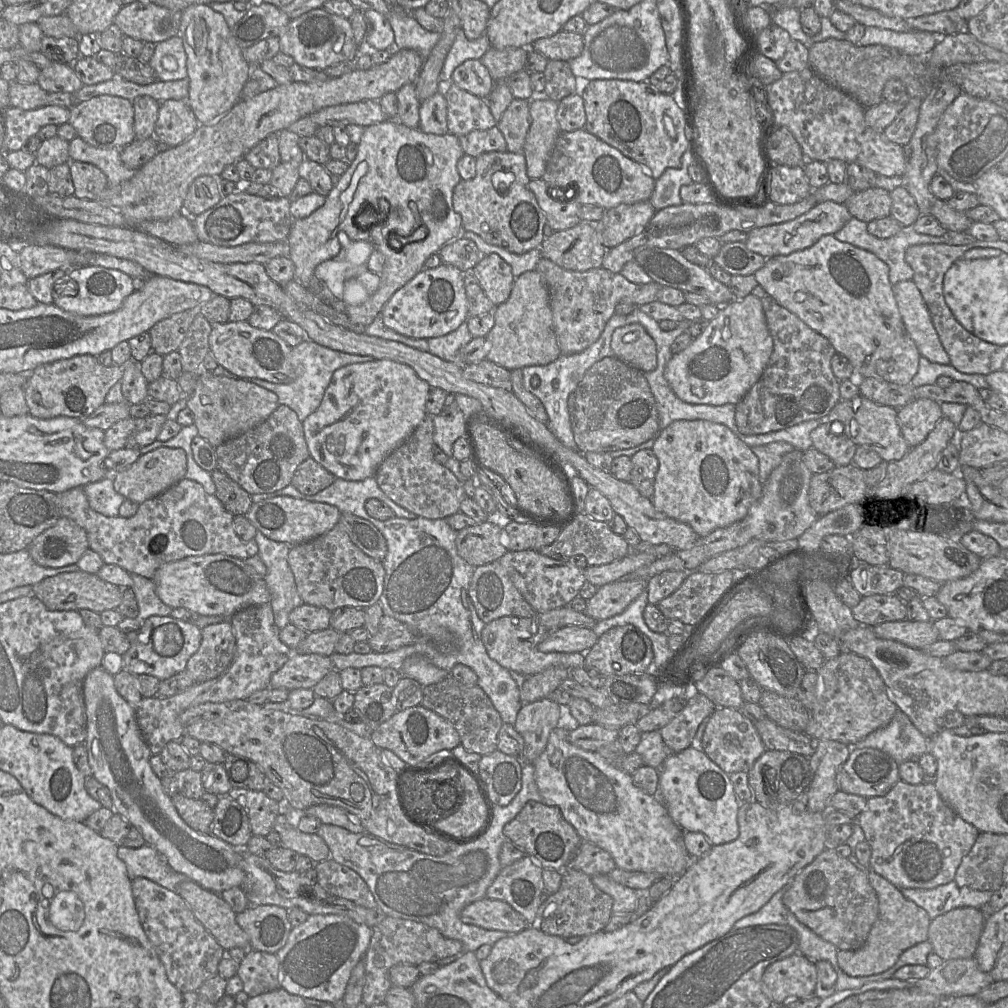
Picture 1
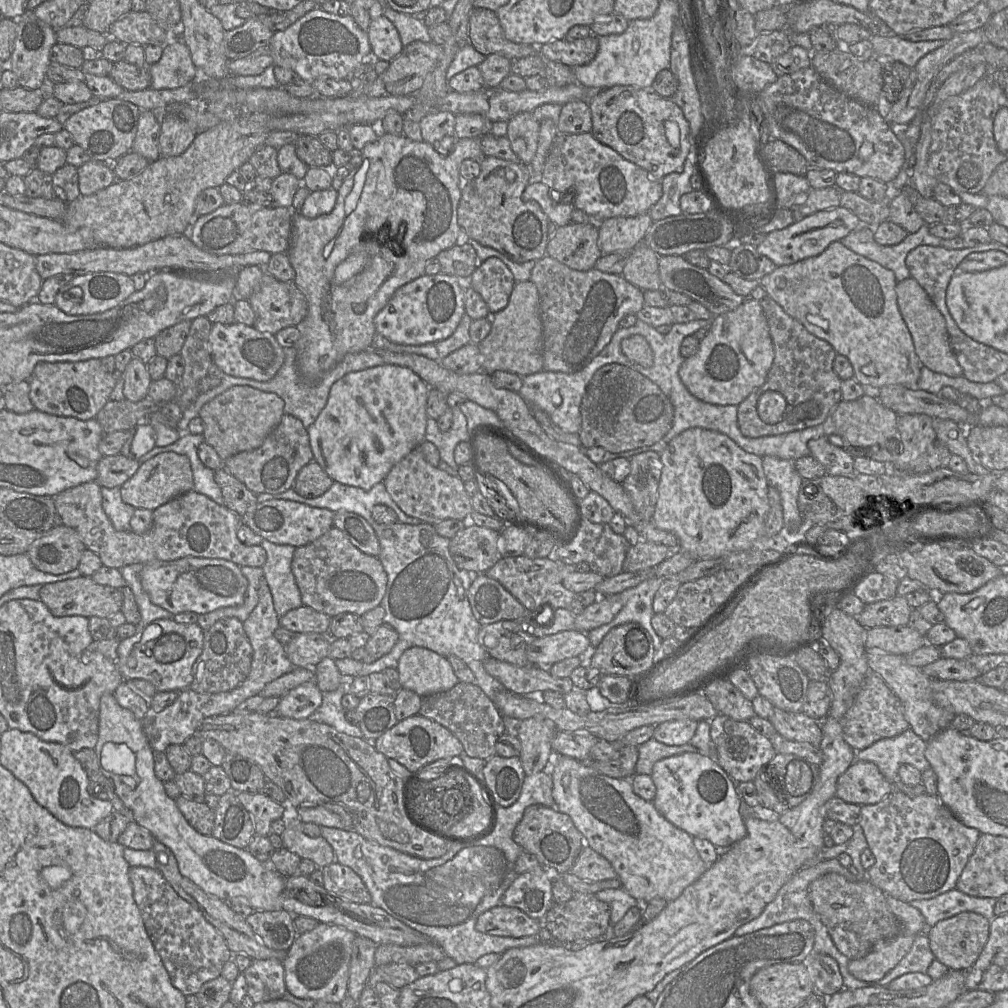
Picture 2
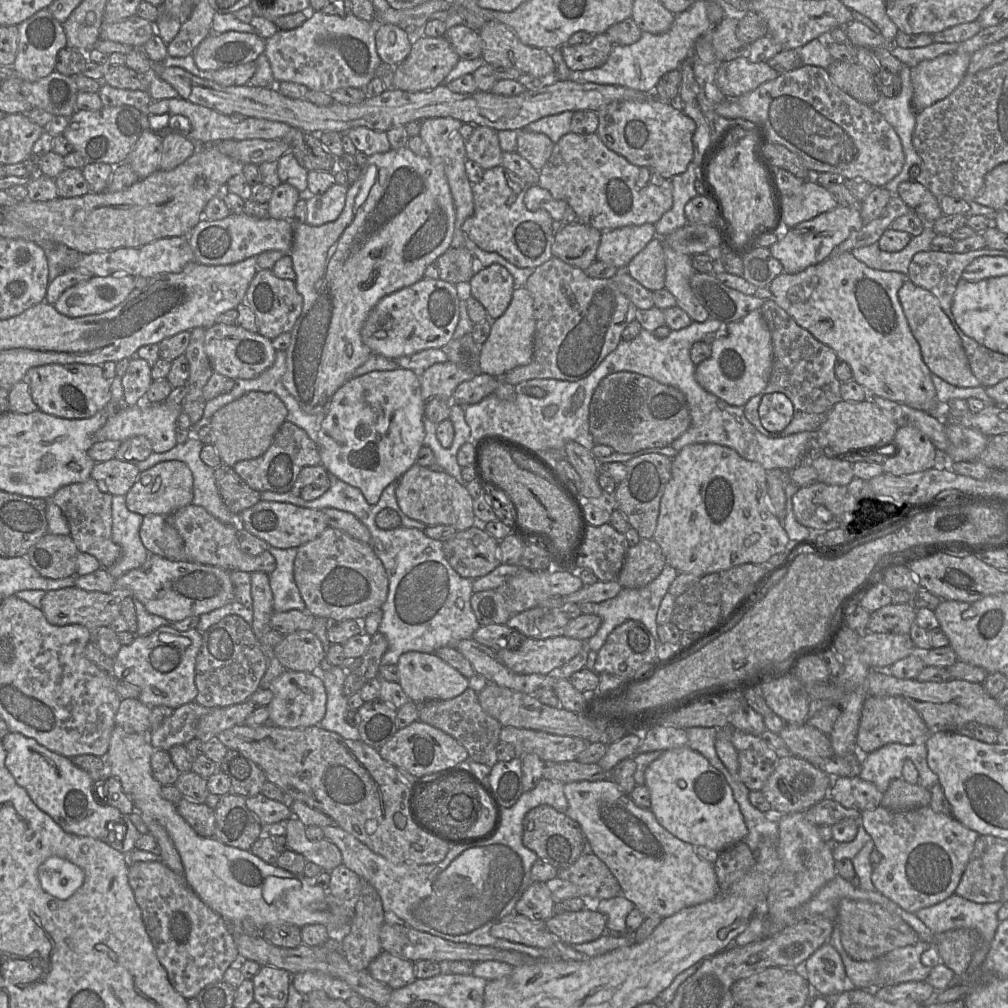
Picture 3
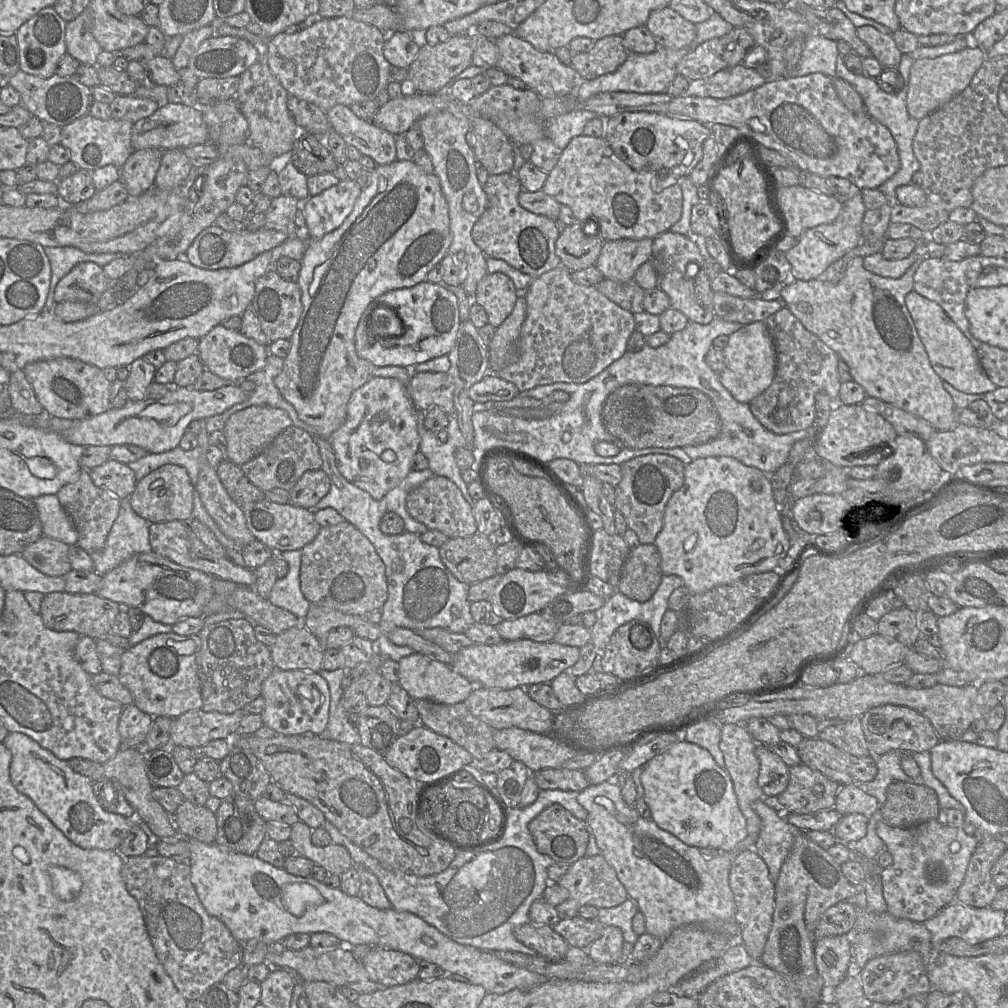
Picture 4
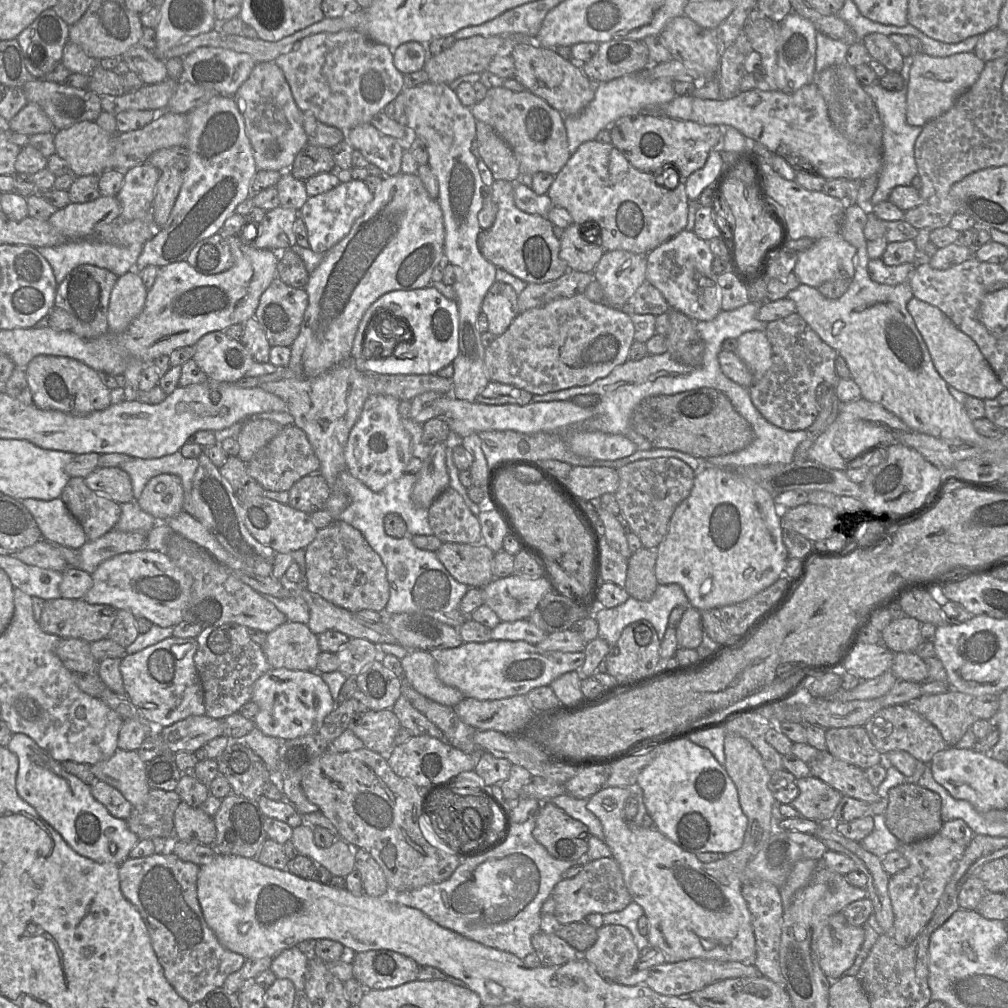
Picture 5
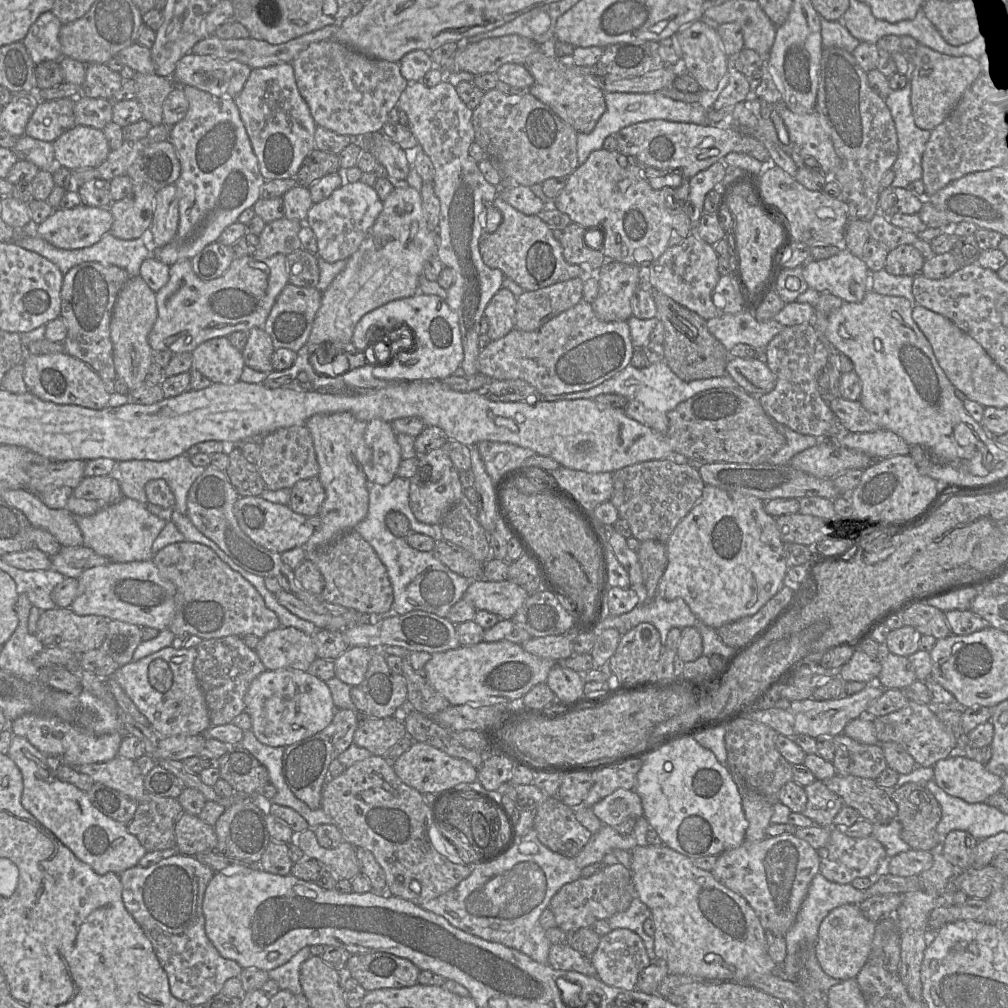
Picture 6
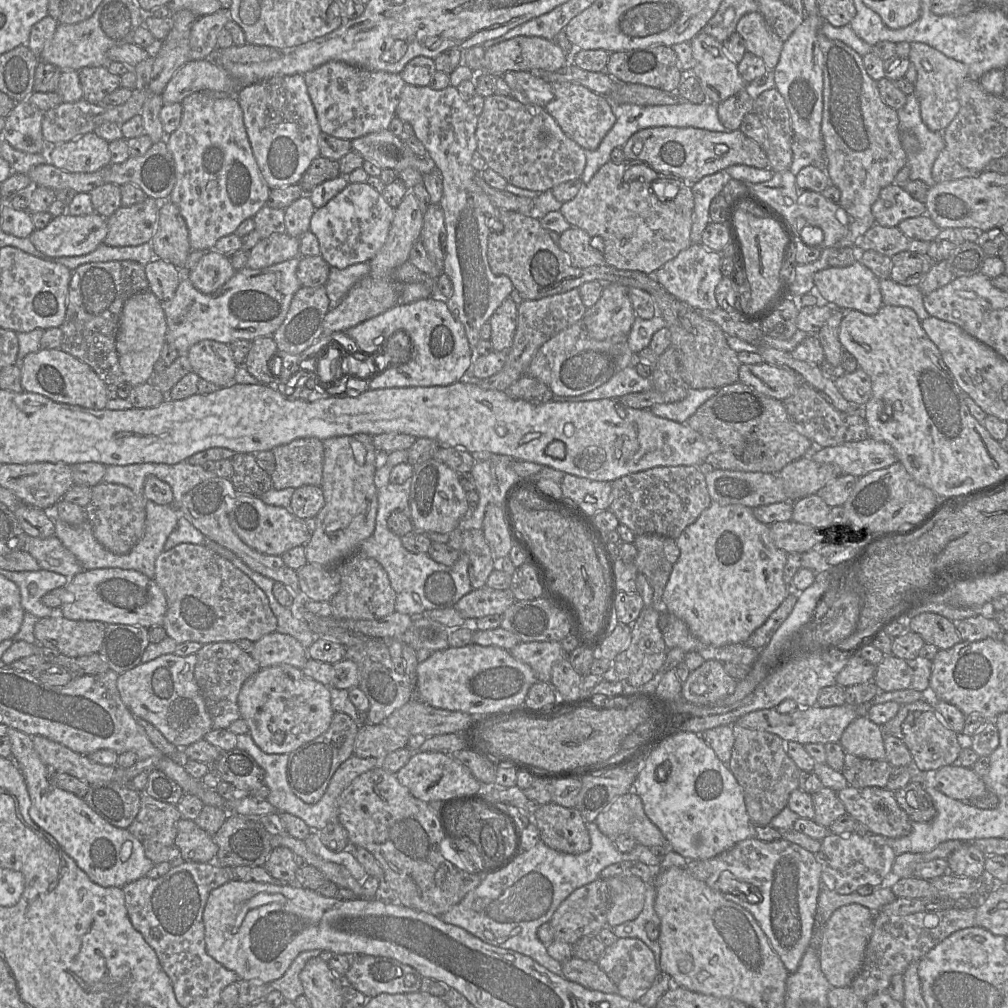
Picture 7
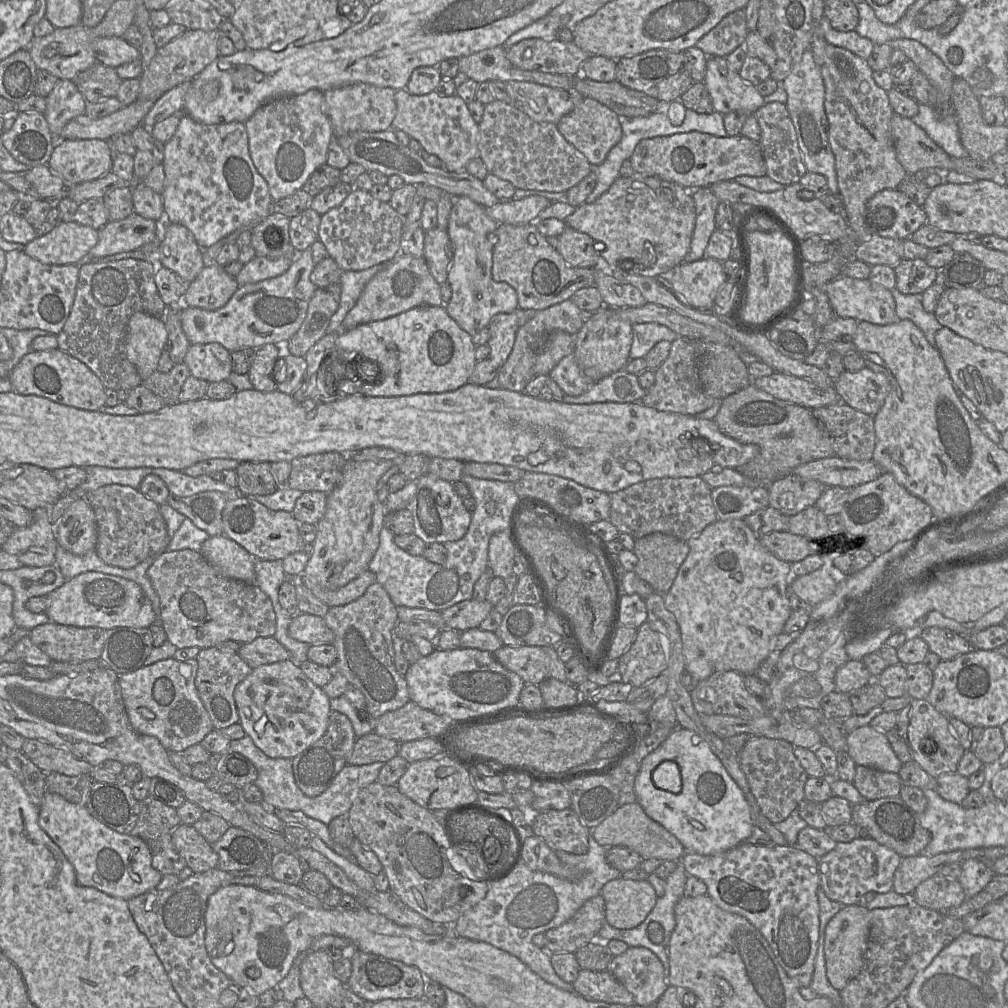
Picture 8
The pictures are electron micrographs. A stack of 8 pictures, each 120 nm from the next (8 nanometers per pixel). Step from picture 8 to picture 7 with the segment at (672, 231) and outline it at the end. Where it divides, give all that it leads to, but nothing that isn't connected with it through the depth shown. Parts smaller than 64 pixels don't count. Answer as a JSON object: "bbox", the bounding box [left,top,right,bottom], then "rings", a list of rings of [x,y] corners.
{"bbox":[559,160,694,275],"rings":[[[625,160],[623,163],[615,164],[612,161],[609,161],[609,162],[605,163],[603,166],[601,166],[599,168],[599,170],[594,174],[594,176],[591,178],[591,180],[581,187],[581,189],[579,190],[577,195],[572,200],[562,203],[562,206],[559,210],[559,212],[568,221],[570,226],[580,228],[580,229],[582,229],[582,230],[584,230],[585,232],[588,233],[590,238],[593,240],[593,248],[596,249],[600,254],[603,255],[604,261],[607,265],[610,265],[610,266],[618,268],[618,269],[635,270],[635,271],[643,272],[643,273],[648,274],[648,275],[654,275],[654,273],[659,268],[661,268],[666,262],[668,262],[669,260],[675,258],[681,251],[688,248],[692,244],[692,242],[691,242],[691,229],[692,229],[692,223],[693,223],[694,196],[693,196],[693,193],[692,193],[691,185],[689,185],[688,183],[686,183],[684,181],[681,181],[681,185],[680,185],[680,187],[678,189],[678,192],[676,193],[675,197],[673,199],[670,199],[669,201],[664,201],[663,195],[660,194],[660,185],[661,185],[662,180],[671,180],[671,179],[663,179],[663,176],[661,174],[656,172],[654,169],[652,169],[650,166],[648,166],[645,163],[642,163],[642,162],[629,162],[629,161]]]}

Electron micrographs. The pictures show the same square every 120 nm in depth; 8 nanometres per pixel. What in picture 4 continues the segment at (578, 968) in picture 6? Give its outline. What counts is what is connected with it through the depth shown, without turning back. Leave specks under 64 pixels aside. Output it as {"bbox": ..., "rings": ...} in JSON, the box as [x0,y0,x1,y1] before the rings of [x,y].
{"bbox":[513,922,570,961],"rings":[[[529,922],[516,927],[513,934],[525,946],[550,961],[563,960],[570,947],[570,944],[548,925]]]}

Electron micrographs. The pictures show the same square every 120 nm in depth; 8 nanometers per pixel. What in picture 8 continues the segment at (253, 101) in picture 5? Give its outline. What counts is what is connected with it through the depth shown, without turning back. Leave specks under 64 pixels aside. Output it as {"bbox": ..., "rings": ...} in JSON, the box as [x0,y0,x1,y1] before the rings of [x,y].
{"bbox":[245,89,334,201],"rings":[[[310,89],[300,95],[267,102],[245,122],[249,153],[258,173],[268,184],[273,201],[303,189],[314,170],[327,162],[328,146],[334,139],[324,101],[324,92]]]}

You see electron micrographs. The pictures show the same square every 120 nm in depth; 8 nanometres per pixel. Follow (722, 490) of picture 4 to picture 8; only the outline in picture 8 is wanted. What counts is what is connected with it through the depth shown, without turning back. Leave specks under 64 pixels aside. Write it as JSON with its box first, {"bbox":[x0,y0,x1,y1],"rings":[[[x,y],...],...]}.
{"bbox":[664,519,792,684],"rings":[[[741,519],[716,520],[686,542],[689,546],[688,556],[680,566],[670,590],[664,595],[665,606],[674,615],[680,629],[683,654],[685,657],[685,669],[692,675],[693,684],[709,678],[716,672],[722,671],[736,671],[742,675],[755,675],[761,663],[770,655],[771,640],[782,632],[792,612],[790,602],[787,598],[787,587],[790,585],[789,572],[791,564],[778,559],[763,547],[760,543],[760,537]]]}

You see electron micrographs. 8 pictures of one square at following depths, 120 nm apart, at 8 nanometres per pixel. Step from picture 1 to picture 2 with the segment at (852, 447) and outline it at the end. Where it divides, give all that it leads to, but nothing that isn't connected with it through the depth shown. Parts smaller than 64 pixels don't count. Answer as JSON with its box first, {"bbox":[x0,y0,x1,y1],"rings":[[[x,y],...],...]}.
{"bbox":[808,435,854,477],"rings":[[[823,435],[808,442],[810,455],[812,455],[825,468],[826,474],[831,476],[854,477],[854,457],[843,447],[831,444],[828,437]]]}

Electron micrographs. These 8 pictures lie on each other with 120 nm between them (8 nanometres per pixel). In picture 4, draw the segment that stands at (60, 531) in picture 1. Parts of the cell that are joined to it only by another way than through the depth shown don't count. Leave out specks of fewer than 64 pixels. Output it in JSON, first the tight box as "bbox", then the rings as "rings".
{"bbox":[21,535,72,577],"rings":[[[43,535],[29,545],[21,555],[41,573],[63,577],[72,570],[68,556],[69,548],[67,544]]]}

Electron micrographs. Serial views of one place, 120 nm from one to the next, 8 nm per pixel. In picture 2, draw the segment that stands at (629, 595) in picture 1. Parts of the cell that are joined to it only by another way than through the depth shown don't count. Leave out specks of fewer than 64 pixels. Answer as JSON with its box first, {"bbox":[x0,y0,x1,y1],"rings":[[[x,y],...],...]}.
{"bbox":[575,593,622,633],"rings":[[[620,593],[599,596],[598,600],[584,607],[583,612],[575,617],[575,629],[588,633],[590,630],[612,621],[622,607]]]}

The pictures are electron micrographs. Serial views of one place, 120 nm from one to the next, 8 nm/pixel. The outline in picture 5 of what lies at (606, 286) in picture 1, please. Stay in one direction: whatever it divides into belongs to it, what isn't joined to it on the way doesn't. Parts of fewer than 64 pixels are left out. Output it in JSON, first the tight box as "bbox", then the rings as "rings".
{"bbox":[485,293,634,395],"rings":[[[583,293],[558,298],[537,308],[520,312],[507,330],[485,349],[485,367],[490,381],[516,386],[532,395],[544,395],[575,386],[590,385],[608,376],[611,371],[629,359],[634,342],[634,325],[630,311],[593,302]]]}

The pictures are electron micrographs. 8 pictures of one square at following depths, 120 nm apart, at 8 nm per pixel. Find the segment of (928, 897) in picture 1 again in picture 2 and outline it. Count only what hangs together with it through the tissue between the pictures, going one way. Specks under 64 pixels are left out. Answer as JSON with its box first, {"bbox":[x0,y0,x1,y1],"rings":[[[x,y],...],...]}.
{"bbox":[909,888,996,928],"rings":[[[954,888],[933,898],[913,900],[909,903],[922,913],[927,928],[931,928],[939,921],[961,912],[978,913],[991,921],[995,917],[996,902],[996,898],[974,897]]]}

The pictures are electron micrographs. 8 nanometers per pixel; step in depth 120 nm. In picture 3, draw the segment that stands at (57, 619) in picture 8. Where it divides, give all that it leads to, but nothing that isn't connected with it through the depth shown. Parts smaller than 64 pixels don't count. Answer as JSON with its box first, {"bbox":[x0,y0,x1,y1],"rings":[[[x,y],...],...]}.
{"bbox":[114,554,234,622],"rings":[[[151,554],[145,563],[115,579],[114,592],[137,598],[148,612],[176,622],[188,616],[200,616],[229,603],[234,595],[230,572],[217,566],[192,561],[173,561]]]}

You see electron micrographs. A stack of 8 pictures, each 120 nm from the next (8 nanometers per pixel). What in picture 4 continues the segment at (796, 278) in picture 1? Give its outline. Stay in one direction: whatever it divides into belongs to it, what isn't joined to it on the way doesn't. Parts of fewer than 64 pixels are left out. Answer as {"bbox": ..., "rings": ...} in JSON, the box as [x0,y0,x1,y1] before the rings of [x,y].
{"bbox":[781,256,958,431],"rings":[[[855,256],[843,278],[837,283],[820,279],[794,280],[781,290],[781,300],[811,333],[835,351],[850,368],[852,380],[861,385],[867,396],[878,398],[931,423],[937,431],[952,430],[958,424],[951,395],[944,389],[942,379],[934,371],[912,317],[905,305],[906,295],[914,290],[913,276],[923,257],[918,258],[899,278],[876,275],[863,266],[862,256]]]}

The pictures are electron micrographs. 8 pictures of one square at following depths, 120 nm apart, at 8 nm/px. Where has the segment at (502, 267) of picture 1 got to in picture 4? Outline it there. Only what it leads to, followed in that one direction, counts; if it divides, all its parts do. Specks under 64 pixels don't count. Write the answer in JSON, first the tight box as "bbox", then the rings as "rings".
{"bbox":[472,273,519,328],"rings":[[[487,273],[479,281],[472,302],[485,310],[488,323],[497,328],[512,312],[519,294],[504,273]]]}

